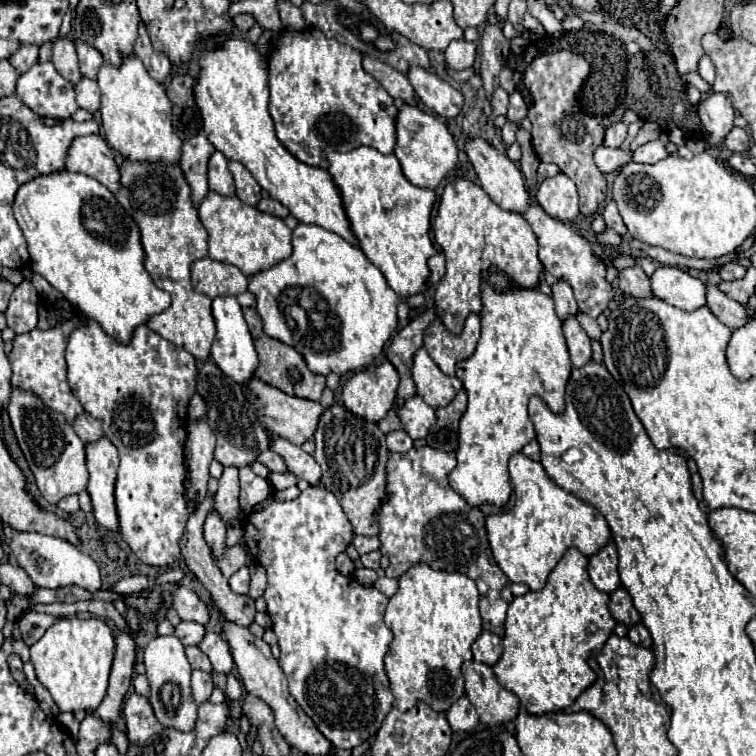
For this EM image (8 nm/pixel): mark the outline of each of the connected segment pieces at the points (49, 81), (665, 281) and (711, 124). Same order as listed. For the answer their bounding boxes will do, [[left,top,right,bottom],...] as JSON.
[[17,63,79,119],[649,265,705,311],[697,93,735,147]]

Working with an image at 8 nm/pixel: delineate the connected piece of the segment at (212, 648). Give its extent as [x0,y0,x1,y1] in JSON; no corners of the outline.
[199,633,233,673]

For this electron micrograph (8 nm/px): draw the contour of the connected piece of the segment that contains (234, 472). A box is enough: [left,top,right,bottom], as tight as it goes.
[215,467,241,523]

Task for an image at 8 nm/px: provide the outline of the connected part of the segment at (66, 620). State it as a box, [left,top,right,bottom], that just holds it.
[31,617,115,711]

